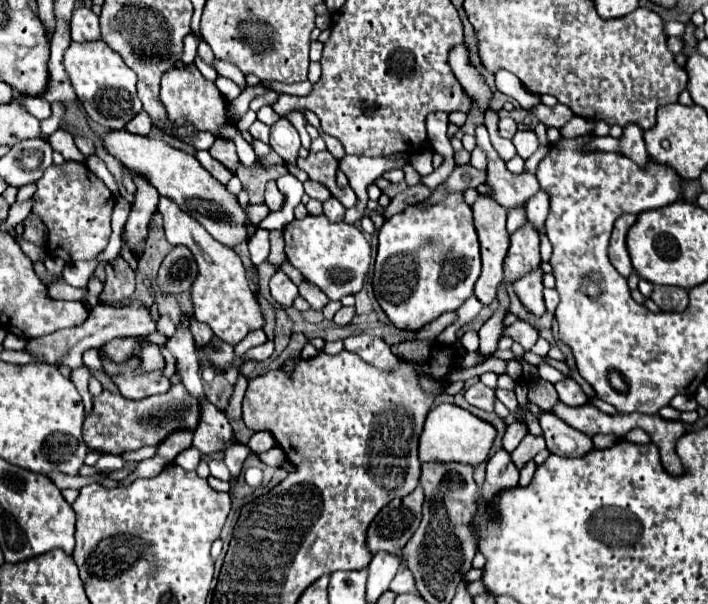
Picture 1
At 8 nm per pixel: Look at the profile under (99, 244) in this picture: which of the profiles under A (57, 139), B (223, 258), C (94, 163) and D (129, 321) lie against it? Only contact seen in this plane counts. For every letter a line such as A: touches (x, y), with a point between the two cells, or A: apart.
A: touches (75, 162)
B: apart
C: touches (100, 180)
D: apart

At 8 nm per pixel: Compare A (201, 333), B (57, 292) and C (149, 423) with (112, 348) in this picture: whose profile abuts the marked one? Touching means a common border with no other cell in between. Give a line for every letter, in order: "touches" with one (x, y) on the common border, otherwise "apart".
A: apart
B: apart
C: apart

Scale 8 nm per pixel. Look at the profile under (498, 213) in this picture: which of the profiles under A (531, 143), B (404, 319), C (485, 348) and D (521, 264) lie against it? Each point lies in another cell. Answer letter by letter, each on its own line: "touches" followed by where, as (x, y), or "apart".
A: apart
B: touches (479, 248)
C: touches (497, 288)
D: touches (505, 256)

